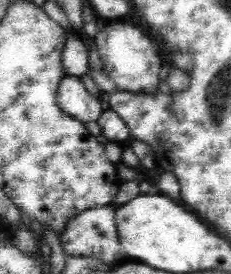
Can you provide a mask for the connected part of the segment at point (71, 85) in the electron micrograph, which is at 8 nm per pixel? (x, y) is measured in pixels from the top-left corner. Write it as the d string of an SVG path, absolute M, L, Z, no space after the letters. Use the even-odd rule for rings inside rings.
M65 75L59 81L57 105L59 110L69 114L77 122L96 121L103 113L99 99L91 95L81 79Z

